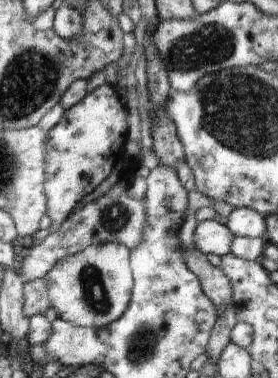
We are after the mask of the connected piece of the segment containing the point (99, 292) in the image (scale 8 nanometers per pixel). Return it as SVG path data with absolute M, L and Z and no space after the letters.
M106 242L90 244L83 250L61 259L47 273L50 305L57 317L85 328L108 327L128 307L133 288L133 273L129 264L130 250L122 244Z

